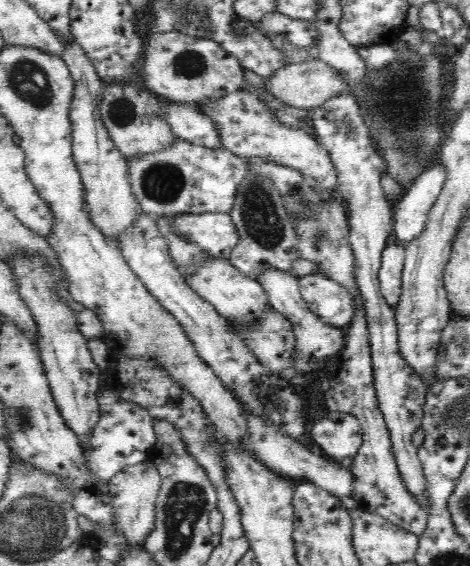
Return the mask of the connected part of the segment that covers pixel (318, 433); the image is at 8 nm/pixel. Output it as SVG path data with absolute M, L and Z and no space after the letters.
M328 412L312 424L310 435L322 454L336 462L355 457L361 447L362 427L356 416L346 412Z

